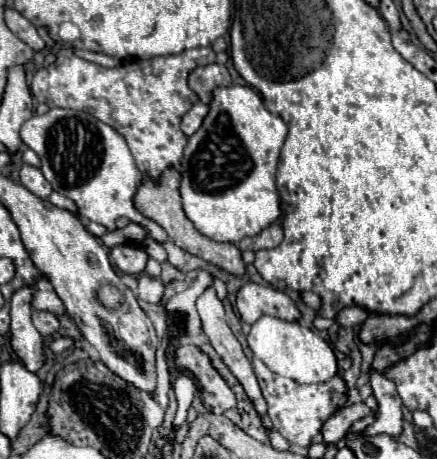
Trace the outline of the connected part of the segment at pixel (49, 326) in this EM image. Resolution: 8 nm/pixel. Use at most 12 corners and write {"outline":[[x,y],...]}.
{"outline":[[32,311],[32,323],[44,337],[60,327],[56,315]]}

